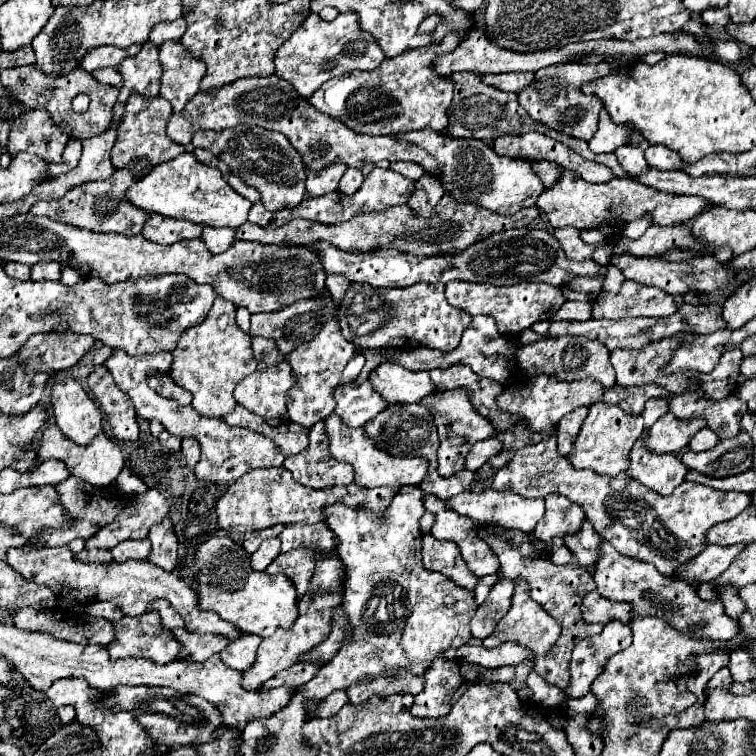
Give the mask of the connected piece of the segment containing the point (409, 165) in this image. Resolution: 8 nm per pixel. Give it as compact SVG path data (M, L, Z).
M393 162L389 168L399 172L401 176L411 178L411 180L419 180L423 176L423 168L419 164L415 164L415 162Z

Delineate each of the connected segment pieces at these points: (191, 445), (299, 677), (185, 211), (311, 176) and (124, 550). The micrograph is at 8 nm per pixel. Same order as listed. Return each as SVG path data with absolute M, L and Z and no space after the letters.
M185 438L181 452L183 452L185 460L187 460L187 466L189 466L189 468L195 468L195 464L199 462L199 456L201 456L201 446L199 446L199 442L195 442L195 438Z
M297 662L293 664L291 668L279 672L275 678L271 678L269 682L265 682L263 690L269 690L269 688L279 688L279 686L285 686L289 690L297 690L301 688L303 684L307 684L315 674L317 674L319 666L313 666L313 664L305 664L305 662Z
M183 152L177 158L163 162L161 166L153 168L143 180L137 180L137 184L127 190L127 200L141 210L161 216L189 220L215 228L229 226L233 230L247 222L249 208L253 206L225 182L223 174L217 168L201 166L201 162L197 162L189 152Z
M333 164L325 166L321 170L309 170L307 172L307 194L309 196L325 196L329 192L339 190L339 180L345 174L347 166L345 164Z
M147 538L143 540L125 540L117 544L113 550L113 560L115 562L125 562L131 558L147 558L151 554L151 542Z

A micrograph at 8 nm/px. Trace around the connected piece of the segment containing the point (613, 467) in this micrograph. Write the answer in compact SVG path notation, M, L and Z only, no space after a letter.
M593 404L589 408L589 416L585 418L581 432L575 442L575 452L569 456L569 462L577 470L581 468L591 468L597 474L607 474L607 476L617 476L619 472L629 468L629 450L633 448L635 440L641 436L645 424L641 416L625 414L619 406L615 404Z

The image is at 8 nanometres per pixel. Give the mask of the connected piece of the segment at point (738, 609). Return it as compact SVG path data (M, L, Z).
M731 586L721 588L721 602L723 602L723 606L725 606L725 614L727 614L729 618L733 618L733 620L737 620L737 618L743 614L743 610L745 610L743 600L739 598L737 590L733 590Z

